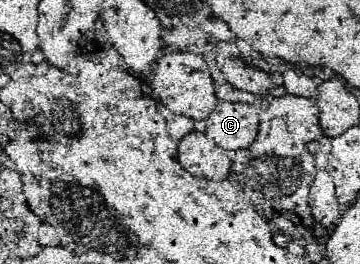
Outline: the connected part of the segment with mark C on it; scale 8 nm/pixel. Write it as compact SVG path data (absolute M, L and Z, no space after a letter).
M217 103L207 117L207 141L225 151L247 149L259 131L259 119L251 105Z

